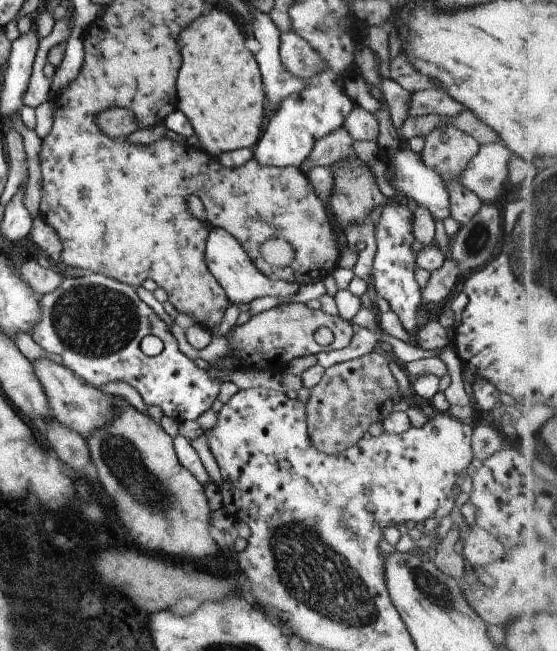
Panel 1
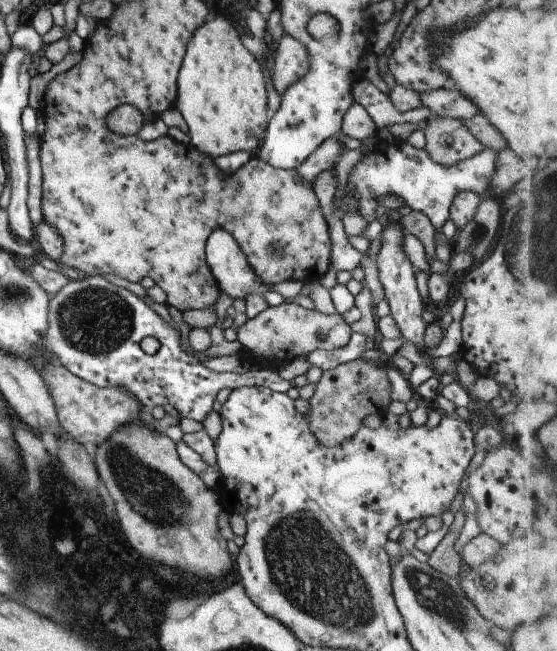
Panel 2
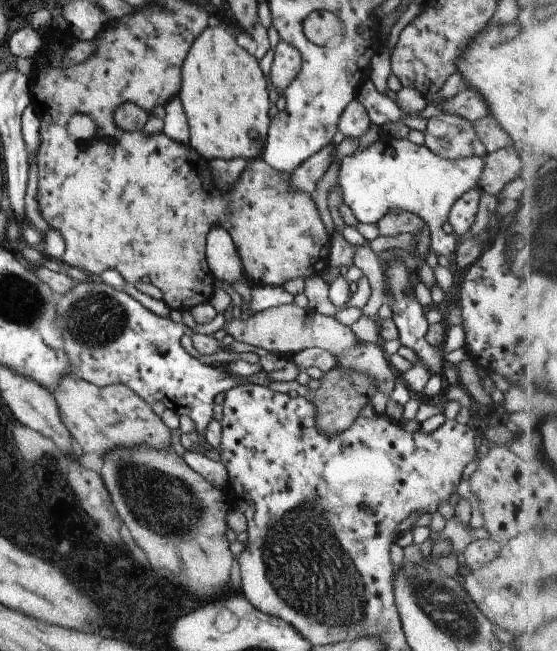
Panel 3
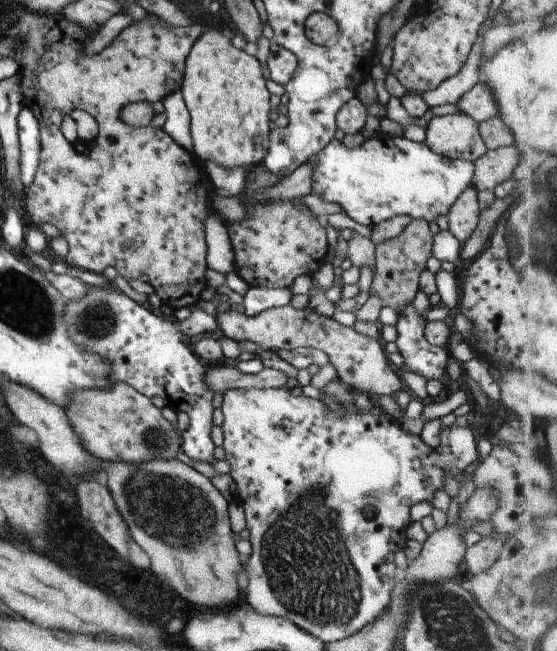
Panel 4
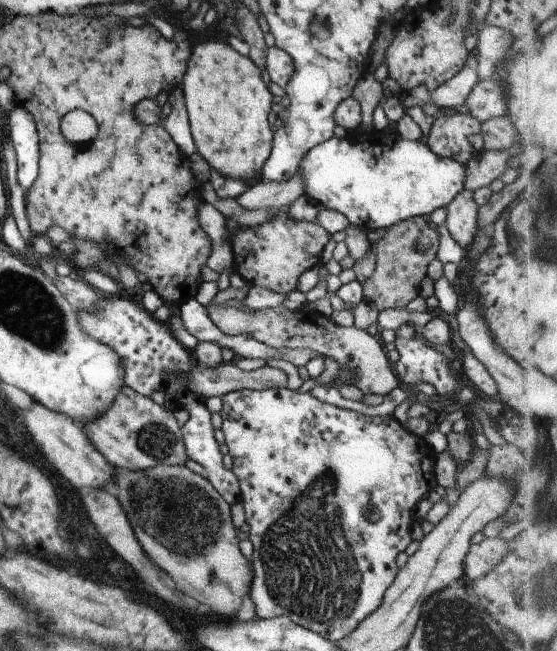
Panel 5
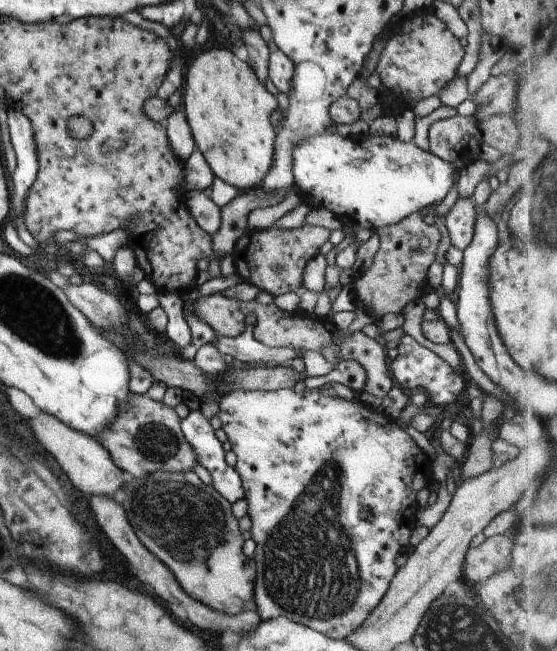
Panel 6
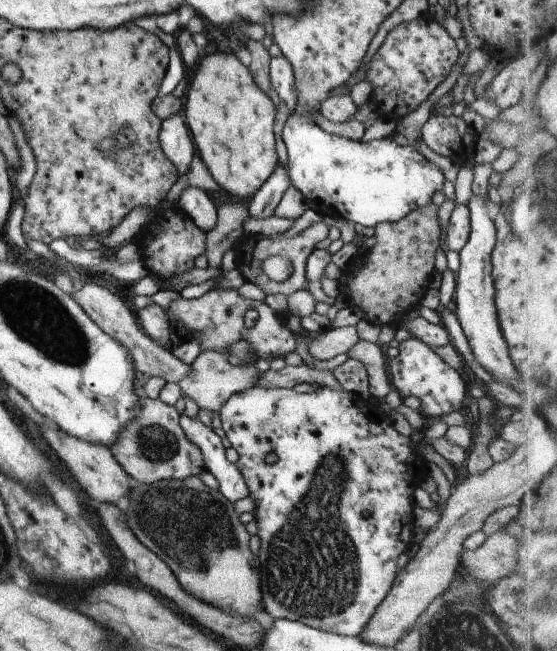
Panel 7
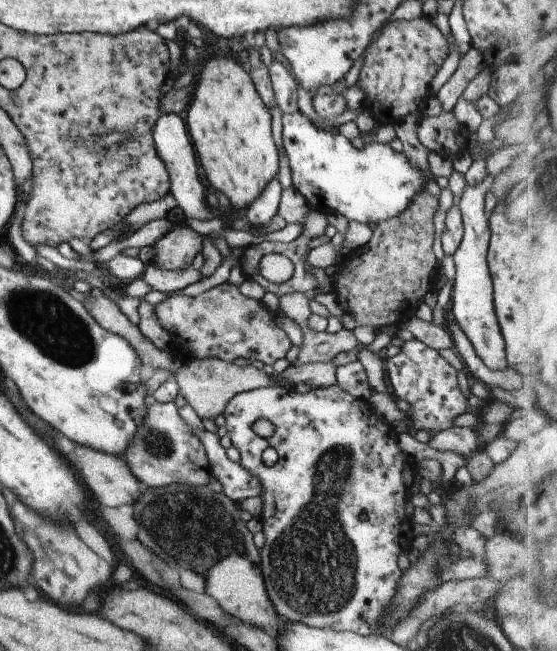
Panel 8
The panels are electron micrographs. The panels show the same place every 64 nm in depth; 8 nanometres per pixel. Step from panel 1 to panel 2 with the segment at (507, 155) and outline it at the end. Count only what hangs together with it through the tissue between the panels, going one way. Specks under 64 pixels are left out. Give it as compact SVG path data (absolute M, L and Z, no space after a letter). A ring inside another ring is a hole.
M408 142L383 144L382 148L378 147L372 152L370 151L370 154L366 154L353 166L346 187L352 196L346 199L346 205L350 205L366 222L370 223L378 217L376 211L379 210L380 198L392 196L402 202L404 211L410 207L412 210L422 212L422 214L428 216L428 220L433 224L435 230L440 230L449 219L450 206L456 194L462 191L472 191L482 197L486 194L486 190L490 186L490 178L494 176L494 170L496 170L498 154L500 154L500 151L497 153L496 150L484 148L472 158L468 158L468 160L456 164L456 166L442 166L439 162L432 162L432 158L428 156L426 150L418 150L414 146L410 146Z

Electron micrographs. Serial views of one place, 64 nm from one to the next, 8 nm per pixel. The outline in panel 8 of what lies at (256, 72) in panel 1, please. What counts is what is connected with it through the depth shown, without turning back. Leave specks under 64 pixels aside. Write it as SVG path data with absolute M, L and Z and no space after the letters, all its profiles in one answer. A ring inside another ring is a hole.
M212 58L206 62L198 86L194 90L194 102L189 106L186 124L192 136L200 171L206 174L207 186L222 192L230 200L231 209L242 213L264 192L268 182L278 174L278 149L272 138L272 114L270 108L256 94L252 78L232 58Z

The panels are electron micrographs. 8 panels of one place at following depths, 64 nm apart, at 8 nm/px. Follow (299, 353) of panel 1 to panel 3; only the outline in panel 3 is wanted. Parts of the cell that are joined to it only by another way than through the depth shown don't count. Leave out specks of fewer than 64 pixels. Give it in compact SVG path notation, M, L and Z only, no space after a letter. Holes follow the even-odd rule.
M293 302L264 309L250 315L247 320L233 319L230 322L226 320L223 328L238 342L264 348L268 352L276 353L287 359L293 354L314 348L314 346L324 348L336 356L335 368L340 368L344 372L356 370L358 374L368 374L370 378L374 378L379 392L386 396L394 390L396 378L399 376L389 362L386 353L378 345L356 340L357 336L352 332L352 329L346 325L341 326L341 323L334 316L324 316L319 312L303 309Z

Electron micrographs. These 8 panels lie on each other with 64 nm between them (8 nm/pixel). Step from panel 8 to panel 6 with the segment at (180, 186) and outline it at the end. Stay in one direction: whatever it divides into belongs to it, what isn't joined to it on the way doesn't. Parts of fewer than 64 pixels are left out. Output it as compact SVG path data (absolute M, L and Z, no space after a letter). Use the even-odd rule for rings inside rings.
M175 109L167 117L164 127L166 136L168 136L168 144L170 144L172 152L176 154L176 158L180 158L180 161L187 161L194 152L196 144L192 140L185 112ZM191 190L185 196L186 208L198 226L211 236L220 232L220 207L203 191Z

